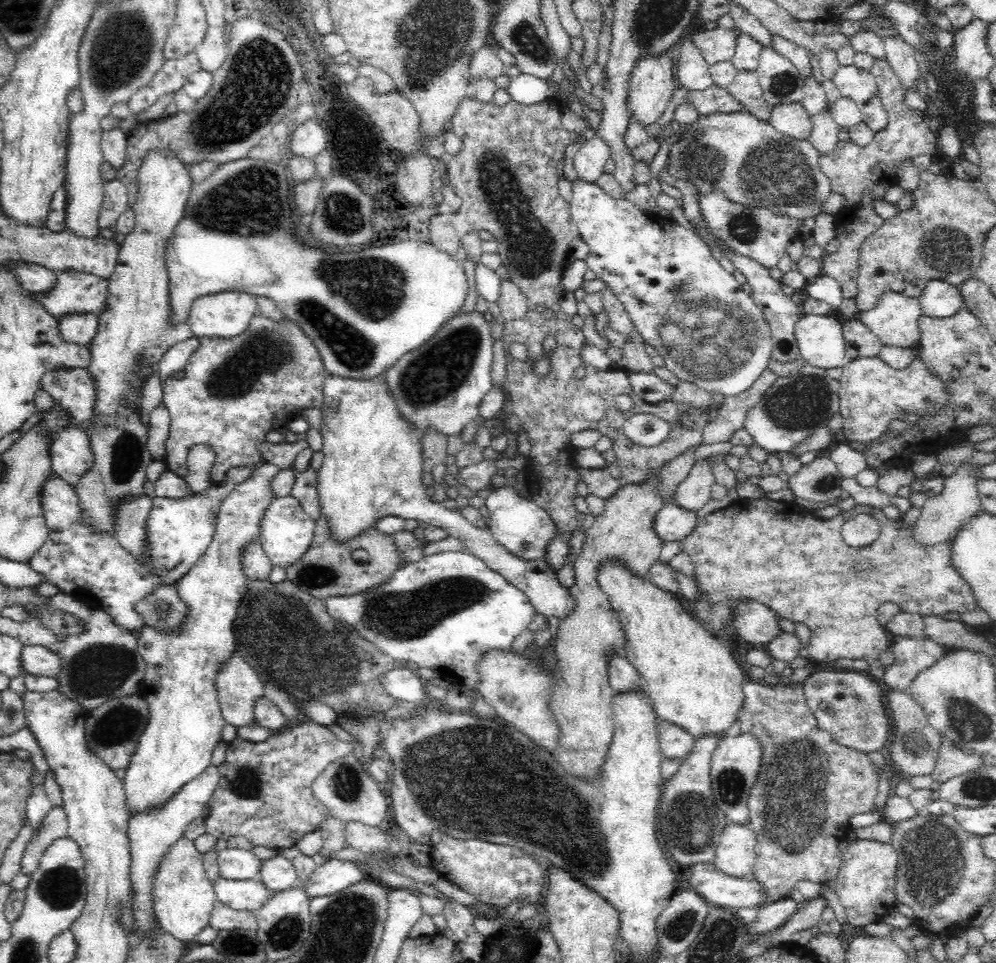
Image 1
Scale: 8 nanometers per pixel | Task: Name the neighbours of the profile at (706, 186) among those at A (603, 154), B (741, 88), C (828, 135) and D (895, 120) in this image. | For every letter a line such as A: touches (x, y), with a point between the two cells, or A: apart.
A: apart
B: touches (753, 116)
C: touches (813, 147)
D: touches (824, 174)

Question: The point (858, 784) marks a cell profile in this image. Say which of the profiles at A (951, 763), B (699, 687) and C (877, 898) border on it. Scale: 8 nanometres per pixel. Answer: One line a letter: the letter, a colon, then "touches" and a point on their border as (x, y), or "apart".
A: apart
B: touches (743, 698)
C: touches (839, 868)

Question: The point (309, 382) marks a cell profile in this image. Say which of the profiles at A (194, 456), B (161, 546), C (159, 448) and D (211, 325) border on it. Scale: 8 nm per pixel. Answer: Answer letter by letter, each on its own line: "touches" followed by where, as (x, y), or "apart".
A: touches (212, 465)
B: touches (237, 468)
C: touches (168, 429)
D: touches (230, 336)

